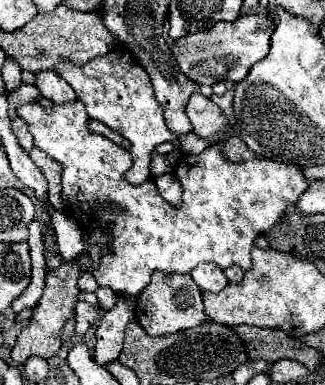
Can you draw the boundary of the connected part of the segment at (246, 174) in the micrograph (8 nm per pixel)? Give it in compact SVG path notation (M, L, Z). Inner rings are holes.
M80 101L66 103L66 105L54 105L50 111L46 111L40 103L28 103L28 105L18 105L16 115L24 119L30 127L30 133L34 137L36 147L46 151L52 159L62 163L62 197L70 203L74 217L78 217L82 229L90 231L94 227L100 227L104 231L110 231L114 235L112 241L112 251L104 253L100 257L98 269L92 269L90 257L84 253L82 269L88 269L98 285L108 285L116 293L122 295L134 295L138 297L142 289L150 283L150 277L154 271L164 271L166 275L170 273L190 273L198 263L212 261L218 267L226 269L232 263L240 265L242 269L250 269L250 249L252 241L266 229L270 229L286 211L286 207L296 203L298 197L308 188L307 179L300 173L296 165L280 163L280 161L270 161L270 159L252 159L252 161L242 161L242 163L230 163L220 155L220 149L216 145L206 147L200 155L188 155L184 153L178 161L176 167L176 177L182 185L182 205L172 207L166 203L154 181L146 181L138 187L130 185L124 181L124 173L132 167L132 157L128 149L116 145L108 137L96 135L88 131L86 121L88 115L84 111L84 105ZM112 201L126 209L126 213L108 213L102 205Z

